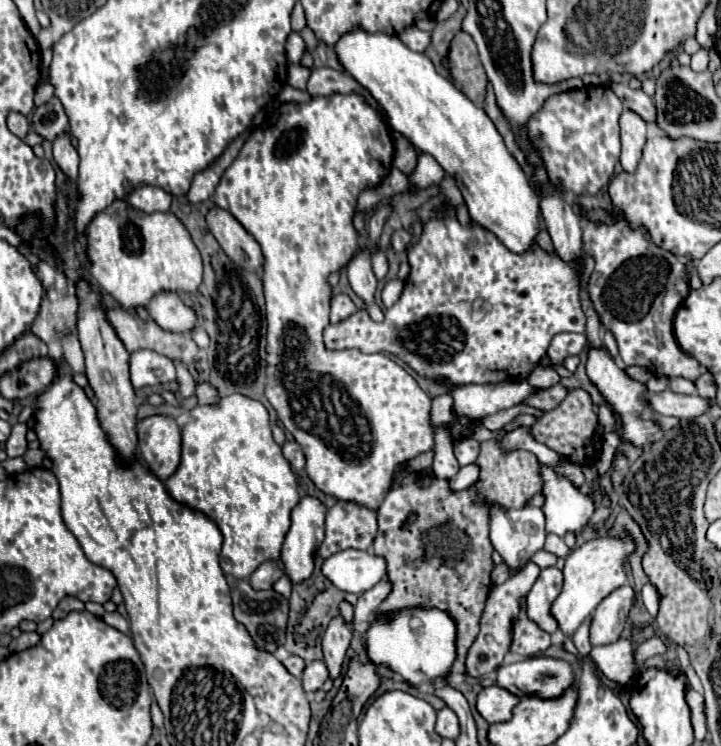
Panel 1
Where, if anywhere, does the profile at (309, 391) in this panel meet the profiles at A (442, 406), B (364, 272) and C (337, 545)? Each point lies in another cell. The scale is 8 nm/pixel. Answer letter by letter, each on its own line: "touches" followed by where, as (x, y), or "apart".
A: touches (430, 415)
B: touches (350, 258)
C: touches (356, 503)

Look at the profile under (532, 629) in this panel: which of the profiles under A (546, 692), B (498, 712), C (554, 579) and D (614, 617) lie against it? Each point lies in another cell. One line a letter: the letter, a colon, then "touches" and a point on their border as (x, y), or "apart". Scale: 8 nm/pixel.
A: touches (529, 657)
B: apart
C: touches (534, 621)
D: apart

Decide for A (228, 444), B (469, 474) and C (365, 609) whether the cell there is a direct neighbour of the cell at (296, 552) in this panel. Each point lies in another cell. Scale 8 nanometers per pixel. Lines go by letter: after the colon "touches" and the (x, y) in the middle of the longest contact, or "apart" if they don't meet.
A: touches (288, 528)
B: apart
C: apart

